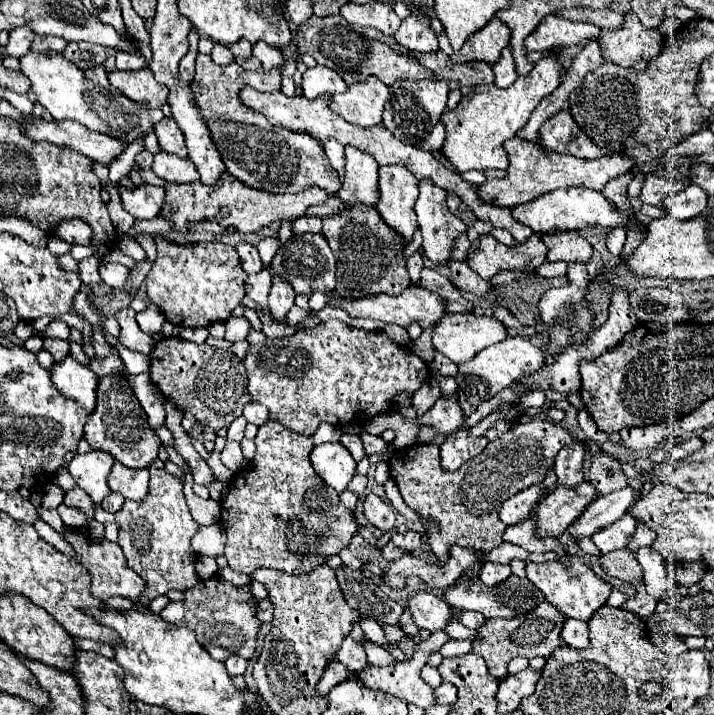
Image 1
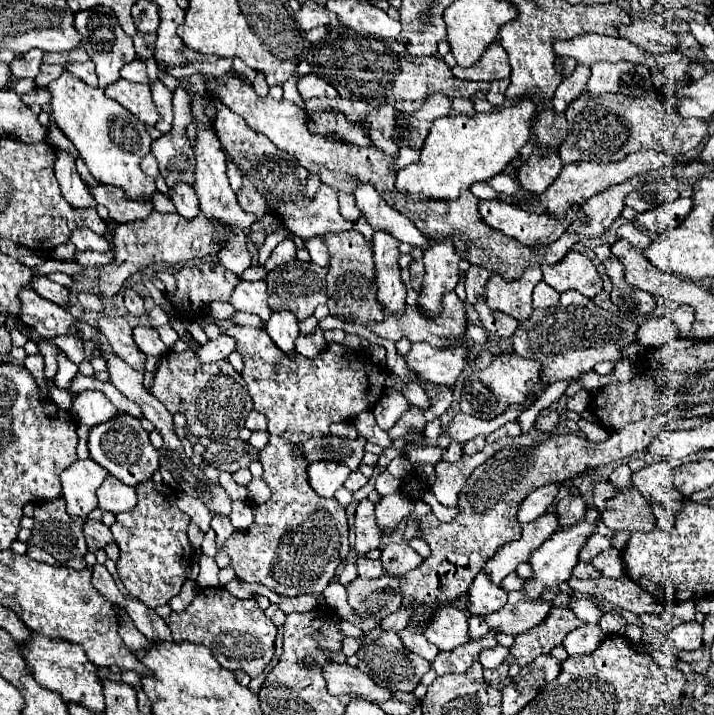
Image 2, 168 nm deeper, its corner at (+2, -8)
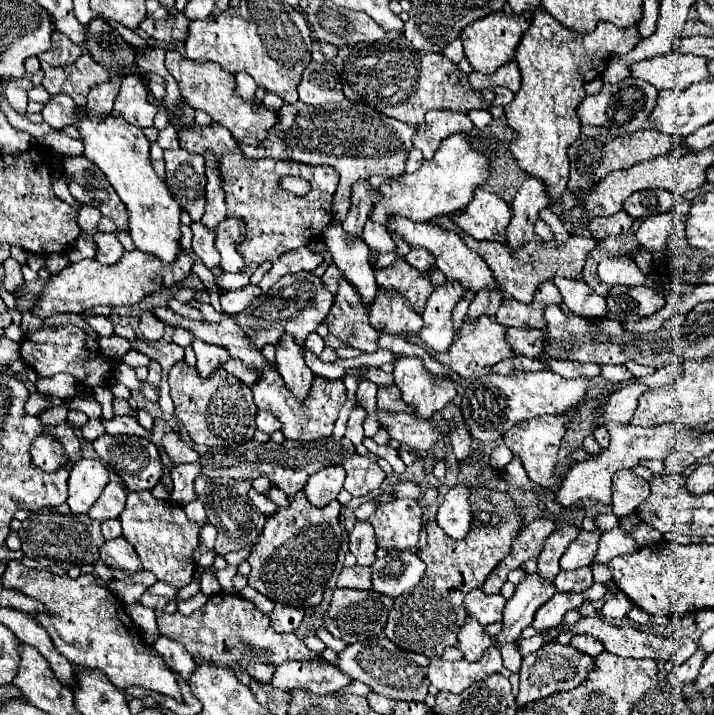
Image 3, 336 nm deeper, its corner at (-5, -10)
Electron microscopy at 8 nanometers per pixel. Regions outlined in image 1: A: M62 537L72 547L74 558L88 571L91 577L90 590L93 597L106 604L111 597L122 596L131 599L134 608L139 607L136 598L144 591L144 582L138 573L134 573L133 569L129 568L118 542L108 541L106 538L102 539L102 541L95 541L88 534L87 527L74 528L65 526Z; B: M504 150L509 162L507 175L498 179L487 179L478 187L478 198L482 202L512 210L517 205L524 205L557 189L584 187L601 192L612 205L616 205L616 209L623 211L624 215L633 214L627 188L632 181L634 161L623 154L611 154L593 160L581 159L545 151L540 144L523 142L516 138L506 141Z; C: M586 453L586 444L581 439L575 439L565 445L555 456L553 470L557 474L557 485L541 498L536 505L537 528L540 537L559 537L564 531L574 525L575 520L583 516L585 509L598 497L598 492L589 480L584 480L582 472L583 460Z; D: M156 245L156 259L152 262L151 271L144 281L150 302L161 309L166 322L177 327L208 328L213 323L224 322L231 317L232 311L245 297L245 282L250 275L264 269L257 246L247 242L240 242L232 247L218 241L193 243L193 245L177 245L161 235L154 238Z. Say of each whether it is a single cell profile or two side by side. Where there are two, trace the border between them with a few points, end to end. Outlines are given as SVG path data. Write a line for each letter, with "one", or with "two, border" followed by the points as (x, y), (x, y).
A: one
B: two, border (633, 168), (631, 167), (611, 178), (599, 191)
C: two, border (583, 479), (572, 487), (557, 484)
D: two, border (234, 247), (240, 266), (247, 276)

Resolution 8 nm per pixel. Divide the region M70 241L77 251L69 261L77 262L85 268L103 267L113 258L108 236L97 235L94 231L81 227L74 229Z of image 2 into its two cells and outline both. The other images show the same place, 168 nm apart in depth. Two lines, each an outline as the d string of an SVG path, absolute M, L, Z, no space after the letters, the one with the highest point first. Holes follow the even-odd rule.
M84 227L74 229L70 241L75 245L77 252L98 251L98 253L105 253L110 249L108 236L97 235L94 231Z
M111 250L105 251L105 253L98 253L98 251L84 251L84 252L77 252L75 253L74 257L69 260L71 262L77 262L83 267L93 267L97 268L102 265L107 265L109 263L110 259L113 258L113 253L111 253Z

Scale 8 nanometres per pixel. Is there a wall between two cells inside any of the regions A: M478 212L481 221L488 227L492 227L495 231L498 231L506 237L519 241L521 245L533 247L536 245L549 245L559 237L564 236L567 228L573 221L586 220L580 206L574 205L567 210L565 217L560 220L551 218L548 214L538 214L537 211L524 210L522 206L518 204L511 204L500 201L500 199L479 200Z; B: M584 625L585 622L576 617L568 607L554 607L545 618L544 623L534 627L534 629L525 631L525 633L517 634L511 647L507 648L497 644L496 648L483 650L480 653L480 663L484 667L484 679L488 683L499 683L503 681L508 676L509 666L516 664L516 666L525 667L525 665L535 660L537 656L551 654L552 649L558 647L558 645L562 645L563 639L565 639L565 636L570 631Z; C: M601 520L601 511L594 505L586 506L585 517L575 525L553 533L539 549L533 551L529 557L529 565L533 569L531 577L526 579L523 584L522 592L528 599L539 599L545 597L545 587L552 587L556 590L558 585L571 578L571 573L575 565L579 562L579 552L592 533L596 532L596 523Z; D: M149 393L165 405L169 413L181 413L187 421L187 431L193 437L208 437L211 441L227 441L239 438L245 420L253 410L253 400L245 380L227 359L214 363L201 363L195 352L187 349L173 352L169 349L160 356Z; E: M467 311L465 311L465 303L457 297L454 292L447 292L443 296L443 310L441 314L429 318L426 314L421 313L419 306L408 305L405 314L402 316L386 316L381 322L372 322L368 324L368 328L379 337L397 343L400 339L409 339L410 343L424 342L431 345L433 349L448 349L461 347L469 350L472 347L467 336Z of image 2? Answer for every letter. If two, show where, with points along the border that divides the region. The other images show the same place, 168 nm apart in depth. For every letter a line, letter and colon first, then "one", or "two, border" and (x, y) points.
A: one
B: two, border (508, 648), (508, 654), (495, 668), (484, 669)
C: one
D: one
E: one

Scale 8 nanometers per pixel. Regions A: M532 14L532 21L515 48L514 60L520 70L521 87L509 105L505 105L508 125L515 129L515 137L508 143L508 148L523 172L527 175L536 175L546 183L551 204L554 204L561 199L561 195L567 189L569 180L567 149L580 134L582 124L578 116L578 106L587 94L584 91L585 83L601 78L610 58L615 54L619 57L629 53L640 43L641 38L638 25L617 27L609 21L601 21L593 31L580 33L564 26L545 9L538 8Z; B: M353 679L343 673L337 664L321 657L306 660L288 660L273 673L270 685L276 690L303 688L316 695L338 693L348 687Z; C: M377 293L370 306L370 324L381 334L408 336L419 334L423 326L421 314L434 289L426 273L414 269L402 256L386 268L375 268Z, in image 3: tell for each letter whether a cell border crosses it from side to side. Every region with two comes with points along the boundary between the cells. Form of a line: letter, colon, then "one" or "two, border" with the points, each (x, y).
A: one
B: one
C: two, border (378, 285), (385, 287), (390, 292), (399, 292), (420, 314)

